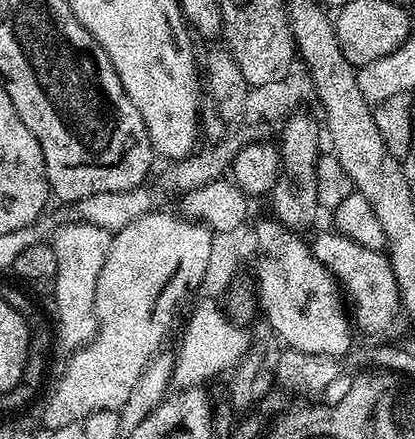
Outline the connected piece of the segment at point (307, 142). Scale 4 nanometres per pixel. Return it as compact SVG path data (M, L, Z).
M295 112L290 115L282 123L283 135L277 138L277 145L279 148L279 161L281 169L277 176L277 184L271 189L269 201L271 201L271 210L274 221L280 222L282 226L287 227L288 230L296 232L303 232L306 226L311 226L315 222L315 217L321 214L321 207L317 200L317 166L321 157L321 149L319 150L319 130L321 134L321 126L314 122L307 114L302 112Z

